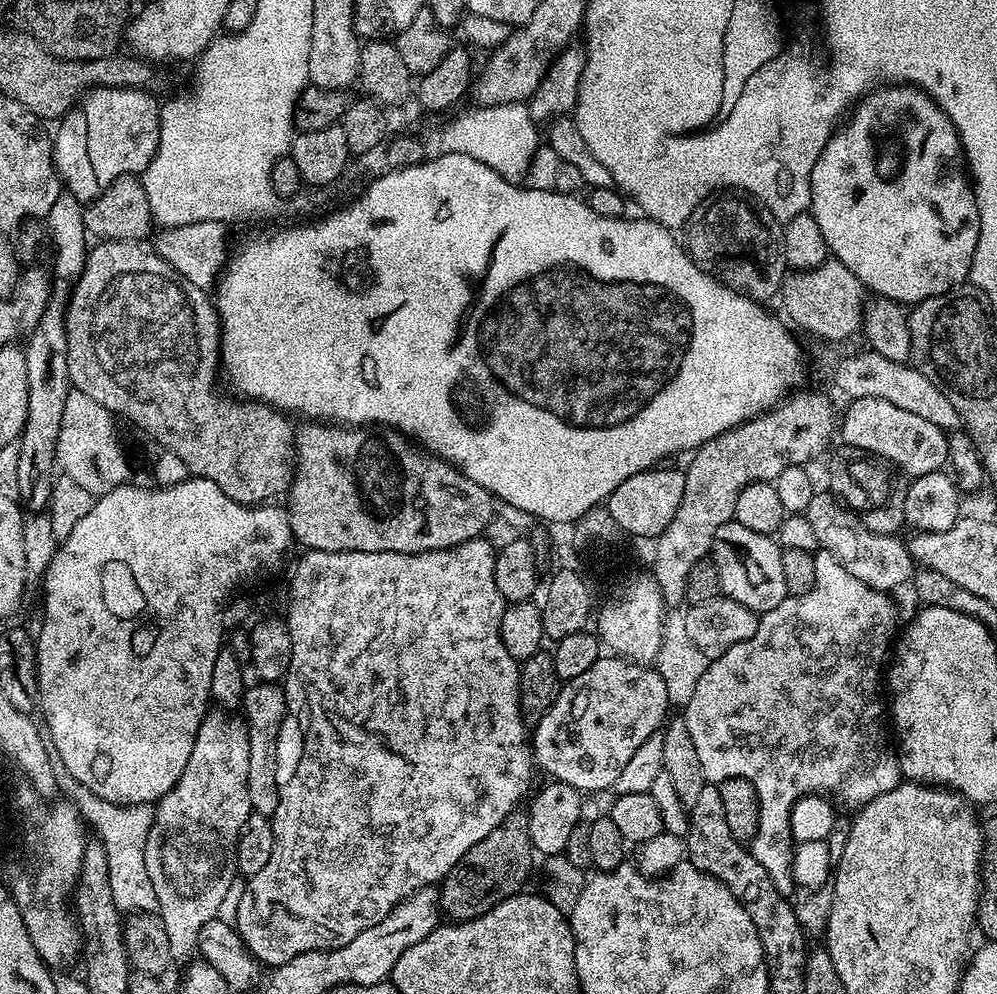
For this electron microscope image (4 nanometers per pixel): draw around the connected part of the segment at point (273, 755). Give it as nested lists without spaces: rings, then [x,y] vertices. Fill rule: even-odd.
[[[256,682],[256,685],[245,687],[242,708],[252,712],[246,716],[248,737],[250,738],[250,775],[246,781],[250,790],[250,806],[253,813],[269,818],[278,810],[282,776],[276,771],[280,768],[280,723],[284,720],[284,711],[290,708],[284,698],[283,687],[276,682]]]

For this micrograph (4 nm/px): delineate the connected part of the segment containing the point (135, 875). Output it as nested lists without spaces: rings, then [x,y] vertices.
[[[47,732],[42,734],[42,741],[49,757],[57,793],[74,805],[91,829],[93,826],[99,835],[97,837],[100,843],[106,850],[108,881],[116,907],[122,912],[128,910],[142,912],[142,914],[155,913],[158,910],[157,895],[154,886],[151,885],[145,862],[146,839],[153,826],[155,807],[150,804],[120,805],[106,802],[70,774],[70,770],[67,770],[62,763],[59,751],[54,747],[54,740]]]

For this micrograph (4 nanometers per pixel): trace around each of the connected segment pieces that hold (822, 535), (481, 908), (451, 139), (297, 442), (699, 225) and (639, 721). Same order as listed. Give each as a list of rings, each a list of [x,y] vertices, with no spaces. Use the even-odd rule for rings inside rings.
[[[823,491],[815,493],[806,513],[820,548],[834,554],[834,558],[838,558],[841,566],[850,574],[854,574],[858,582],[866,582],[866,586],[874,590],[892,594],[895,593],[895,588],[907,585],[914,573],[914,561],[908,553],[907,543],[899,544],[895,535],[883,536],[866,530],[866,526],[851,508],[845,508],[831,491]]]
[[[511,812],[482,842],[470,846],[466,854],[449,870],[439,885],[440,910],[449,921],[473,920],[525,887],[532,872],[534,849],[528,833],[528,813]]]
[[[525,103],[478,106],[464,114],[464,128],[456,128],[452,121],[444,128],[440,135],[434,134],[423,141],[427,159],[436,160],[446,154],[465,154],[475,161],[482,162],[483,165],[494,168],[506,182],[517,186],[525,183],[530,160],[540,145],[536,132],[537,123],[530,116]],[[468,116],[472,124],[468,124]]]
[[[308,422],[303,426],[305,428],[294,436],[294,475],[286,493],[292,538],[301,549],[398,554],[433,552],[483,537],[488,523],[494,520],[494,497],[485,488],[478,486],[478,482],[470,482],[466,474],[439,456],[425,455],[403,432],[383,426],[329,426],[324,422]]]
[[[732,190],[703,200],[683,229],[682,240],[688,255],[700,269],[757,302],[768,302],[771,296],[773,299],[789,271],[781,221],[757,207],[747,195]]]
[[[601,655],[586,674],[578,674],[561,687],[546,718],[534,725],[530,747],[535,767],[553,781],[579,788],[584,794],[611,789],[638,746],[661,731],[668,710],[666,682],[655,667]]]

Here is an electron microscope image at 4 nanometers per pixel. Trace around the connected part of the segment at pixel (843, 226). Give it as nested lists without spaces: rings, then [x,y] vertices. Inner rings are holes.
[[[892,82],[887,86],[873,87],[851,109],[847,120],[843,127],[833,132],[822,154],[818,154],[818,162],[814,162],[814,170],[810,178],[812,187],[810,211],[818,222],[818,230],[822,230],[822,238],[826,238],[829,253],[838,262],[842,262],[842,266],[846,266],[846,270],[850,270],[850,274],[854,274],[854,278],[858,278],[858,282],[862,282],[869,293],[876,292],[872,294],[885,300],[895,300],[897,304],[915,306],[926,298],[941,296],[951,292],[953,288],[961,287],[969,279],[972,270],[972,259],[980,233],[980,215],[972,181],[962,159],[960,135],[956,133],[952,119],[932,101],[927,92],[911,84]]]

